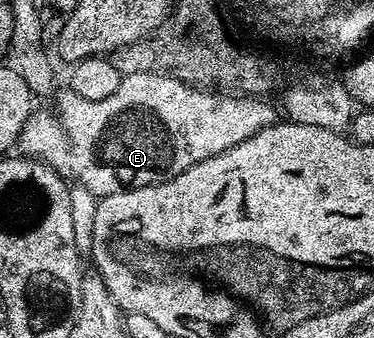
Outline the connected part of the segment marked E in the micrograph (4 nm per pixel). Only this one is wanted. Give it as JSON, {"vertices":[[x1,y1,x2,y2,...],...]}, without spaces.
{"vertices":[[164,71,122,75,118,89,102,101,88,101,70,90,64,92,57,100,57,112,48,112,45,108,30,111,16,147,20,155,50,164,66,182,86,187,96,198,126,188,167,182,183,174,183,170,215,154,223,154,223,150,239,146,239,142,272,127,279,120,268,99,195,88]]}

